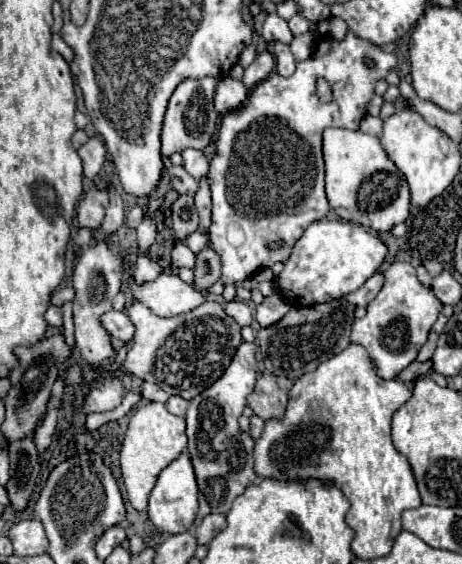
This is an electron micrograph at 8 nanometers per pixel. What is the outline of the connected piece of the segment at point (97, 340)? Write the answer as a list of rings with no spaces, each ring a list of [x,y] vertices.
[[[102,237],[96,245],[78,255],[72,275],[72,285],[76,291],[76,297],[72,301],[74,327],[76,327],[74,335],[76,335],[76,349],[82,353],[82,359],[90,365],[106,365],[114,353],[110,345],[110,335],[106,333],[106,329],[102,329],[98,317],[112,309],[112,299],[118,295],[122,285],[122,273],[124,273],[124,257],[112,249],[106,237]]]

